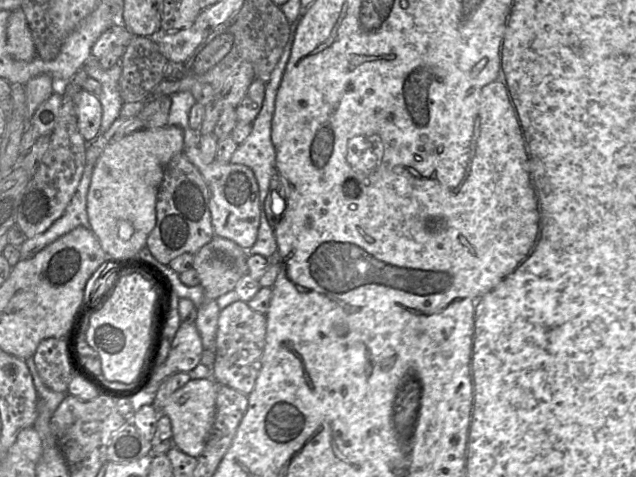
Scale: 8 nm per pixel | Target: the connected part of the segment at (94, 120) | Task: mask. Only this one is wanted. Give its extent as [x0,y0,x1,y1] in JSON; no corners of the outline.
[74,89,102,142]

